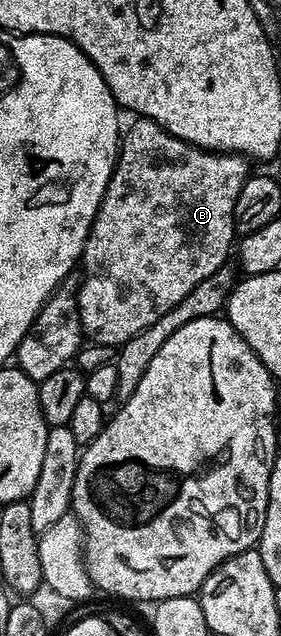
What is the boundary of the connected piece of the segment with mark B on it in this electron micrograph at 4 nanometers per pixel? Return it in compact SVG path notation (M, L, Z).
M135 118L132 121L128 128L126 125L122 133L119 158L115 161L115 172L105 190L105 198L97 210L95 221L89 230L89 238L83 247L81 268L87 271L87 277L85 275L82 277L79 286L79 313L84 337L96 344L118 346L124 344L129 338L141 334L141 330L153 326L153 322L157 322L161 314L169 314L169 310L173 310L173 306L177 306L177 302L181 302L181 298L185 298L185 294L189 294L193 286L205 282L205 278L209 278L217 269L228 263L227 255L230 252L232 255L233 245L237 240L233 222L233 206L237 206L237 194L241 194L241 186L245 186L249 175L249 169L247 169L249 164L244 157L229 152L207 152L204 148L187 144L181 138L169 134L160 124L152 120Z

